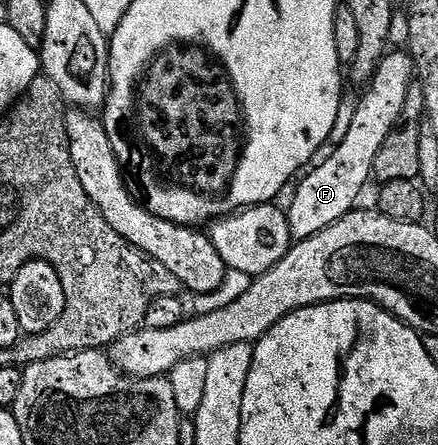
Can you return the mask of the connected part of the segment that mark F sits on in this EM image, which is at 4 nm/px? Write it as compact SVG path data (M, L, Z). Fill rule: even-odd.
M389 51L377 66L367 92L358 99L353 121L343 144L334 147L331 154L315 170L310 169L301 179L290 206L287 206L289 230L301 241L326 230L343 215L354 209L367 182L372 179L375 157L397 125L400 125L407 92L415 80L416 66L408 51Z

